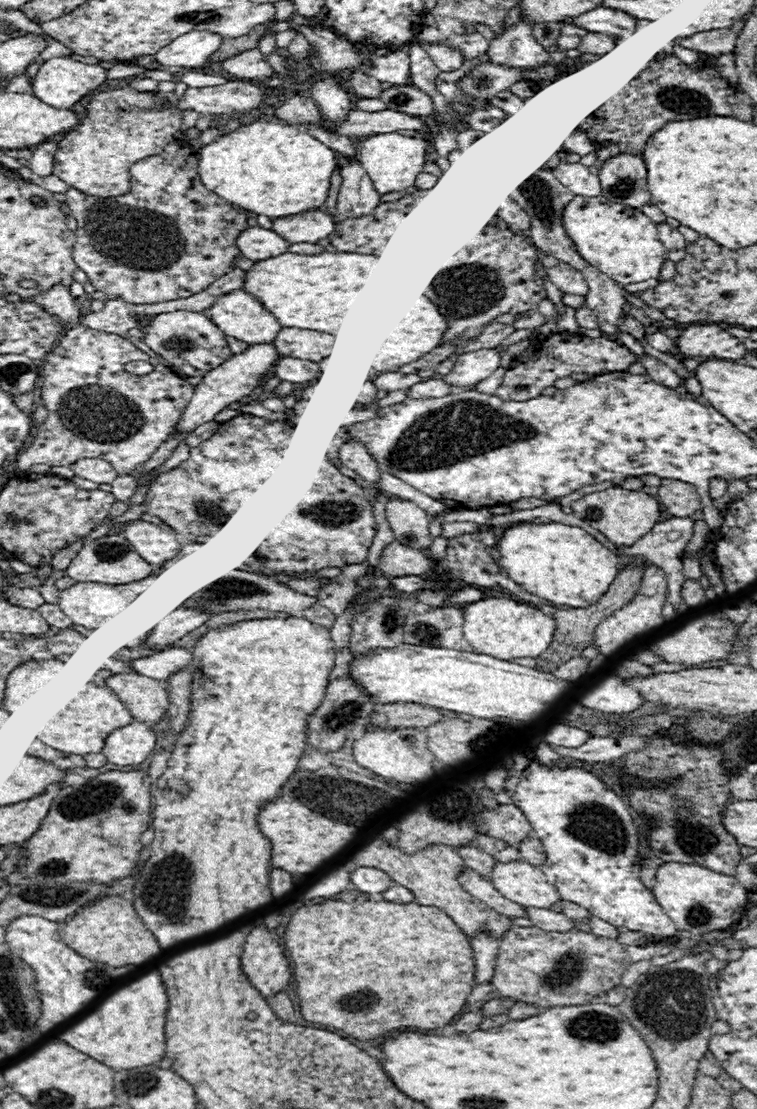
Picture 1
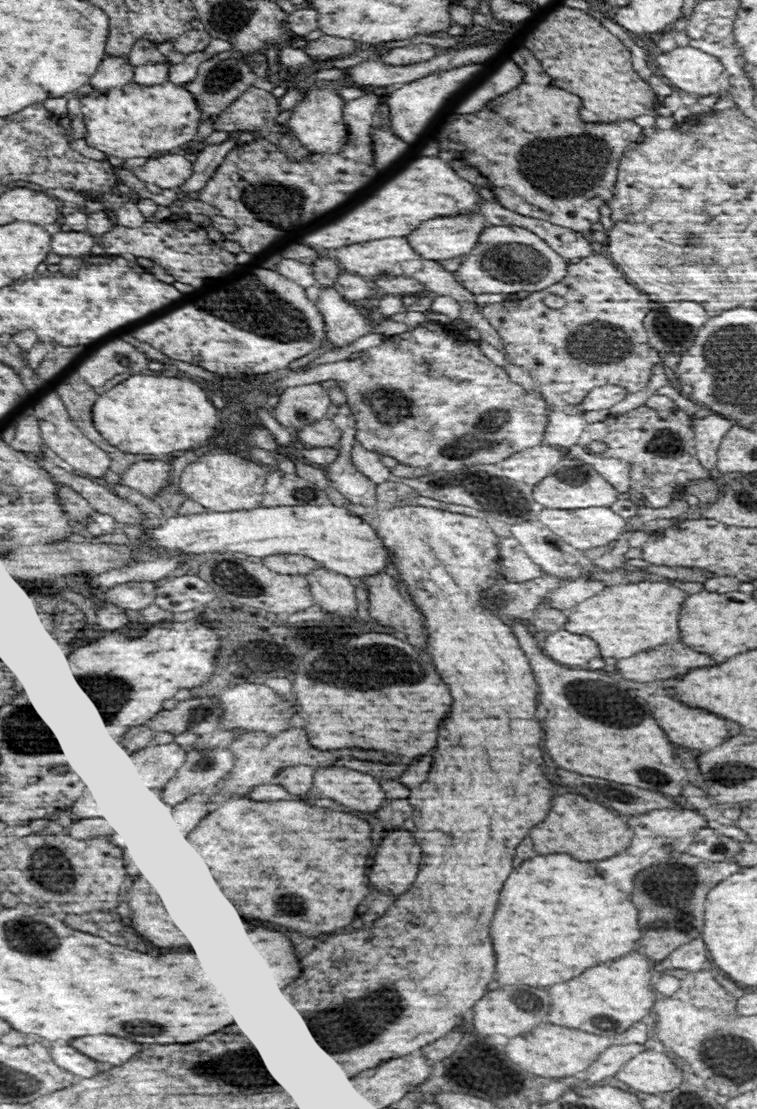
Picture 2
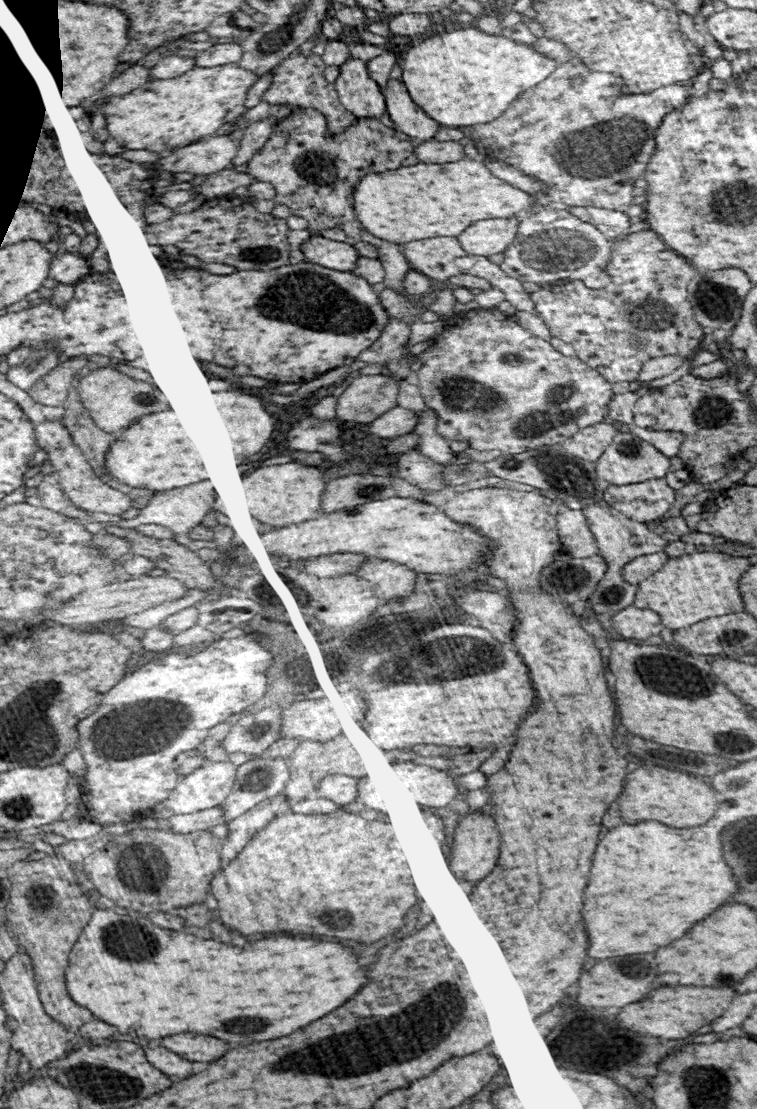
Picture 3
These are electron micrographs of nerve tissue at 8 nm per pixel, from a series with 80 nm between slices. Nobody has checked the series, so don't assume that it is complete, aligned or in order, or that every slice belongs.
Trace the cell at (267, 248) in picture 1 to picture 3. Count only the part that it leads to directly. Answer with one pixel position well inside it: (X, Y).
(441, 152)

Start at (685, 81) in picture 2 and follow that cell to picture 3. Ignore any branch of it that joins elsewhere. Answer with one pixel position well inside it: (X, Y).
(736, 29)

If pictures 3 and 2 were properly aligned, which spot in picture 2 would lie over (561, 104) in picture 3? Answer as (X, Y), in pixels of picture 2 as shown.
(532, 109)

